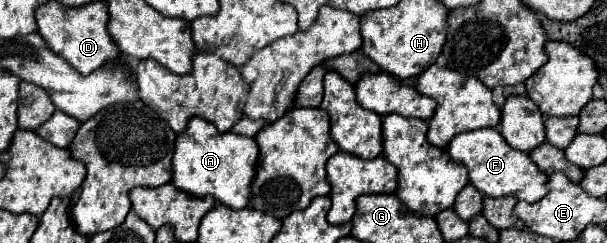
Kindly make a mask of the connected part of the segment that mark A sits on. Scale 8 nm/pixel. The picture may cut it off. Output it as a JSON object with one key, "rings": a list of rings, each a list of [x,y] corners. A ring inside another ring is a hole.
{"rings":[[[192,118],[188,128],[176,138],[176,152],[172,158],[172,184],[194,196],[214,196],[220,204],[230,208],[248,208],[250,184],[256,176],[258,144],[254,138],[234,132],[218,132],[214,124],[202,118]]]}

